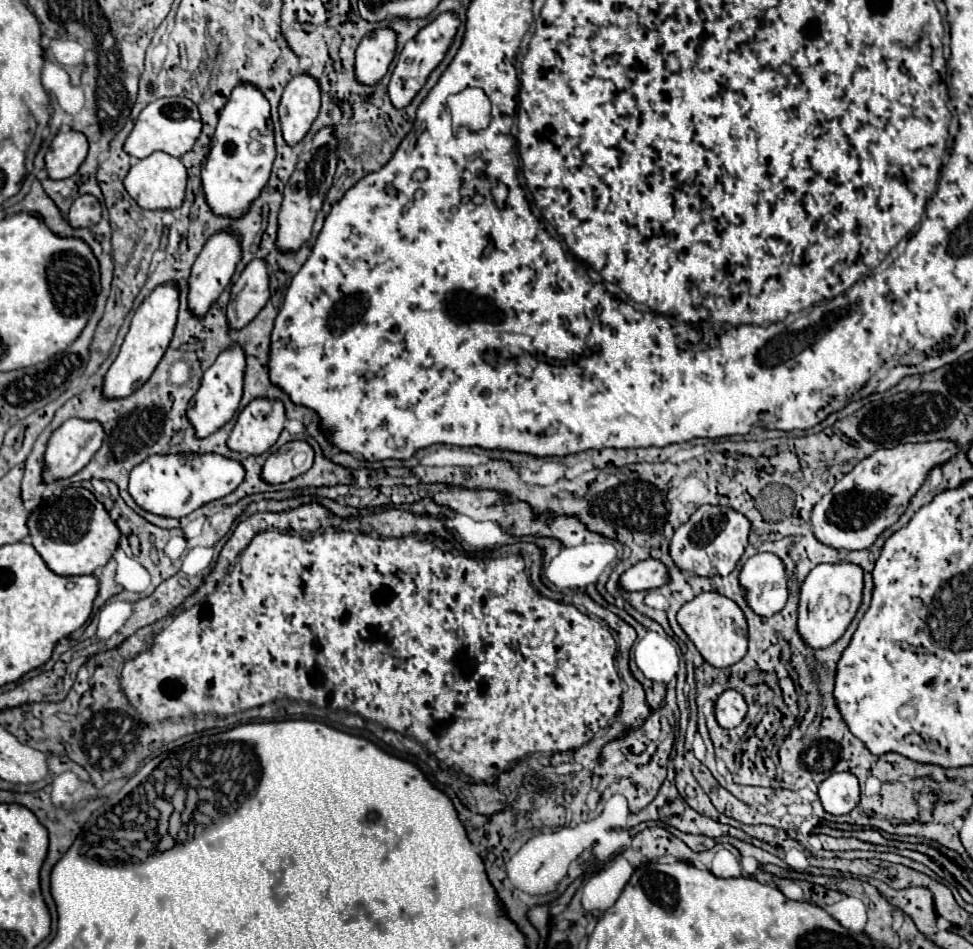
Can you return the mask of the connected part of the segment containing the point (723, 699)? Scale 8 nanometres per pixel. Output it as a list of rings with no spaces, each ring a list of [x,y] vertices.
[[[725,690],[715,702],[715,716],[721,728],[735,728],[747,714],[747,704],[743,696],[735,690]]]

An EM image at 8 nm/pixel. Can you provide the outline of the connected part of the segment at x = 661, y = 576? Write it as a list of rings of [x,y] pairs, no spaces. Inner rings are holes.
[[[643,560],[625,570],[619,578],[619,586],[625,592],[641,592],[641,590],[653,590],[667,582],[667,570],[659,560]]]

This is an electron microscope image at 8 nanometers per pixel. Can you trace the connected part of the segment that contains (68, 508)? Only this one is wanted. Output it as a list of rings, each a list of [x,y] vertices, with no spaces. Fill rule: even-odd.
[[[69,486],[61,498],[41,502],[29,514],[29,534],[45,564],[59,576],[87,576],[103,568],[117,550],[121,532],[103,504],[85,488]]]

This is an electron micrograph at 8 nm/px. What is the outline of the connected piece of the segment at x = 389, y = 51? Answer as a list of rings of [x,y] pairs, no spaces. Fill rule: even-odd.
[[[375,30],[361,40],[355,54],[355,80],[365,86],[377,84],[395,56],[395,34],[391,30]]]

